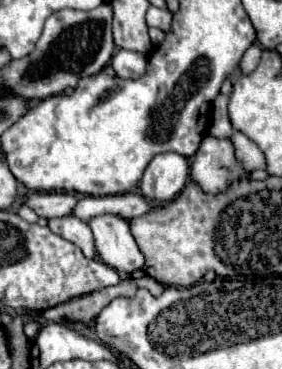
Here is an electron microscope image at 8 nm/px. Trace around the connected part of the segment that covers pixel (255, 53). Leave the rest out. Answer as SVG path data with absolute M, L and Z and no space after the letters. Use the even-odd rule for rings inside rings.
M251 45L251 47L245 51L243 59L239 61L241 73L245 73L245 75L253 73L255 67L257 67L257 63L259 63L259 59L261 59L261 47L259 47L259 45Z

